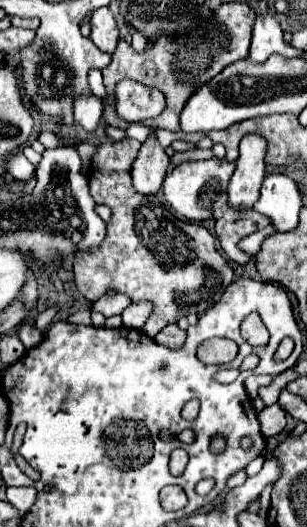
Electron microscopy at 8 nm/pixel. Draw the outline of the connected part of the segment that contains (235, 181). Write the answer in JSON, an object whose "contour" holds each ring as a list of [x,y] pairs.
{"contour":[[[246,135],[242,141],[240,141],[240,157],[236,161],[236,171],[230,179],[230,185],[228,185],[228,205],[236,211],[250,211],[254,207],[254,203],[258,201],[258,193],[260,193],[260,185],[262,185],[262,179],[264,179],[264,161],[262,157],[266,155],[266,141],[262,141],[262,137],[256,137],[256,135]]]}

